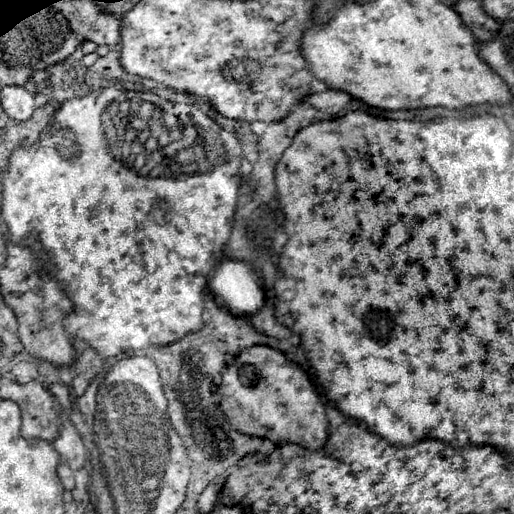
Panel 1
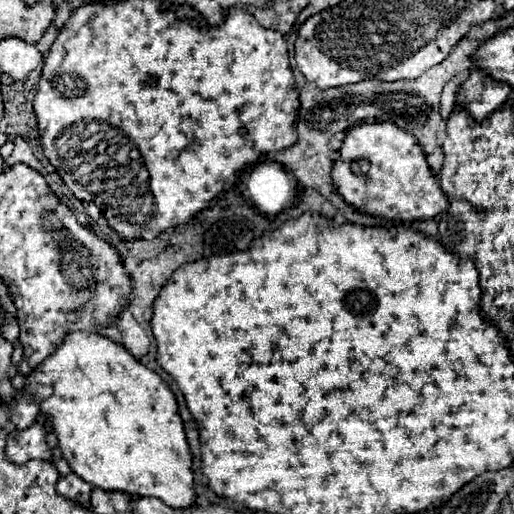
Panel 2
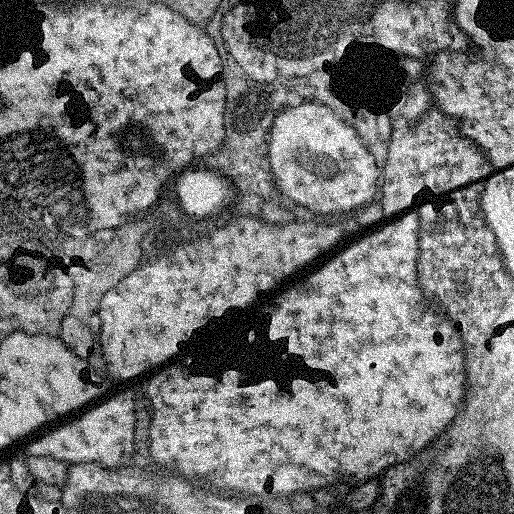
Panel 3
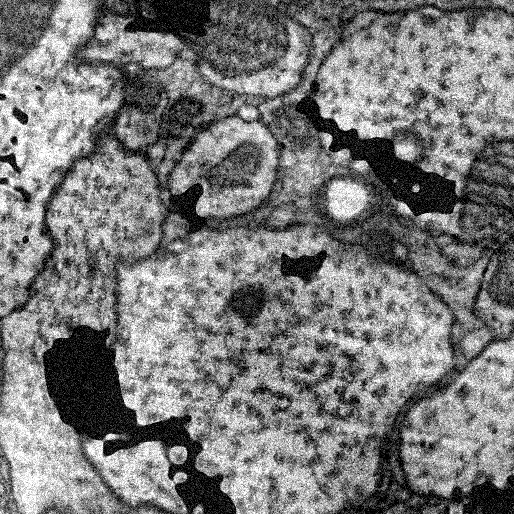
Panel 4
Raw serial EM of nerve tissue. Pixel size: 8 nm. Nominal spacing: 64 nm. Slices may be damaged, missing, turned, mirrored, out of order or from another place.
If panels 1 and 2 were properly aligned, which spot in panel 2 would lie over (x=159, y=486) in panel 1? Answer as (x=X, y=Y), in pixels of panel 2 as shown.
(x=428, y=39)

